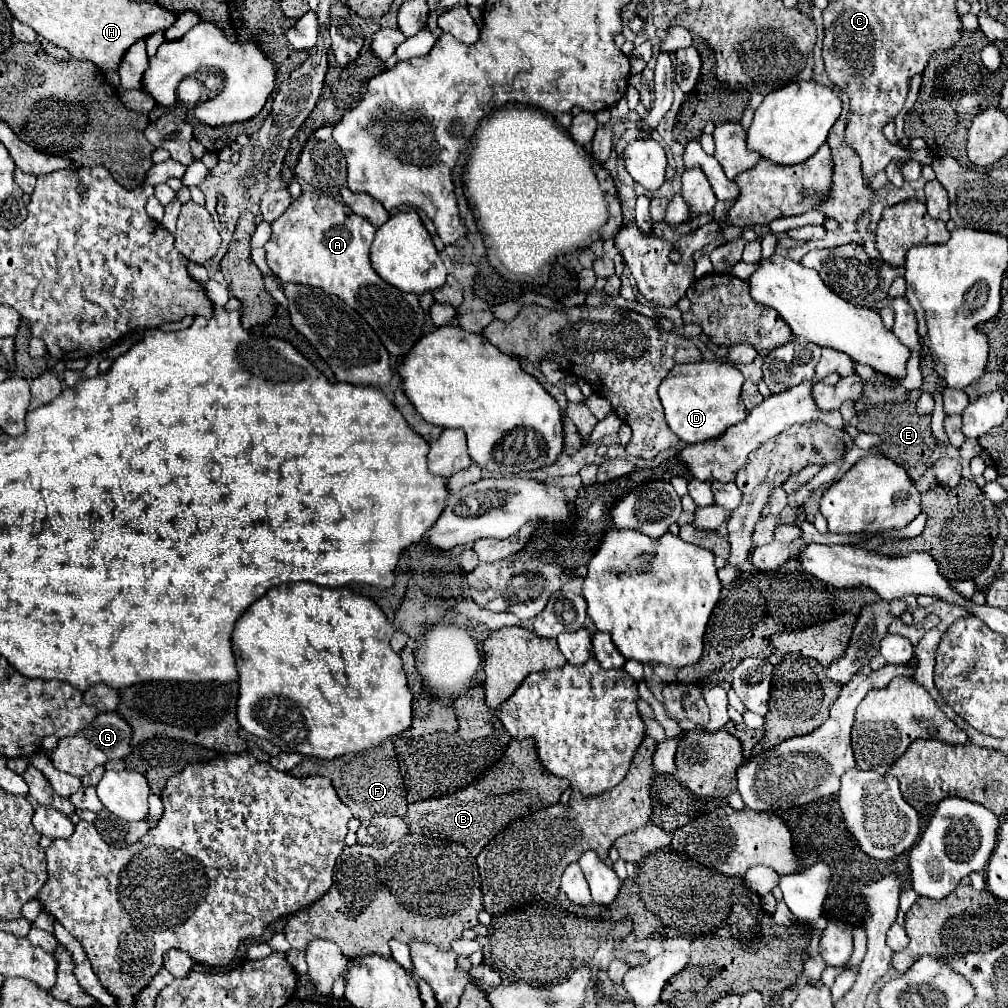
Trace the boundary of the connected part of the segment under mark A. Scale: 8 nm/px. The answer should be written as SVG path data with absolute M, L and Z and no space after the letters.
M303 192L277 220L273 220L273 234L265 244L267 264L283 284L307 284L339 296L367 320L389 354L399 358L423 336L425 310L415 294L397 290L371 268L369 248L373 236L375 226L367 218L355 214L347 204L315 192Z

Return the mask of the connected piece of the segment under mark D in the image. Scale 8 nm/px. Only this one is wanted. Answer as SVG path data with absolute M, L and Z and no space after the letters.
M697 362L677 364L659 386L659 398L665 408L669 428L687 444L717 440L725 430L743 422L747 412L741 398L743 374L729 362Z

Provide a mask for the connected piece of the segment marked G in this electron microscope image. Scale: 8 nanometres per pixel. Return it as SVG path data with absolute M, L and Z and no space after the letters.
M103 712L85 730L77 732L71 738L61 738L53 754L49 754L49 758L53 760L57 770L81 778L89 774L95 766L101 766L109 760L125 758L131 752L131 734L133 734L131 726L117 712Z

